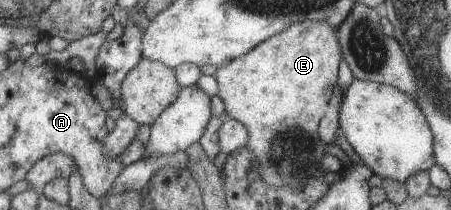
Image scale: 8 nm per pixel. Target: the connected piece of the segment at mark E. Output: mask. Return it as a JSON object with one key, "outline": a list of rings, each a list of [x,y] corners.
{"outline":[[[302,21],[262,41],[241,57],[218,67],[213,74],[218,85],[217,95],[224,103],[224,113],[246,130],[245,148],[254,155],[256,175],[270,189],[298,187],[308,179],[322,178],[320,159],[324,157],[324,143],[318,138],[318,123],[322,119],[332,88],[336,84],[338,64],[342,59],[337,31],[322,21]]]}

